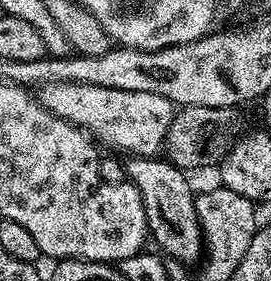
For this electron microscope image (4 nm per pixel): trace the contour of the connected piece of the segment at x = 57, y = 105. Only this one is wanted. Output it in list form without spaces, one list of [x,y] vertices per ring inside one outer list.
[[[47,83],[38,88],[37,98],[49,114],[72,123],[100,144],[103,142],[107,147],[128,151],[126,154],[131,157],[158,156],[164,150],[169,125],[176,113],[171,102],[157,93],[105,89],[101,85]]]

